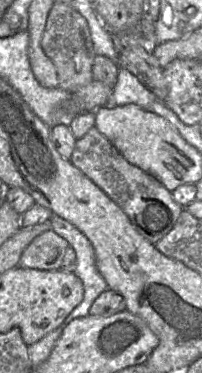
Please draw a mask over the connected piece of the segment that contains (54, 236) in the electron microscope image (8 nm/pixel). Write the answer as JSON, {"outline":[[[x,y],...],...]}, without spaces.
{"outline":[[[51,229],[45,231],[25,248],[19,266],[38,270],[58,270],[68,246],[68,241]]]}

